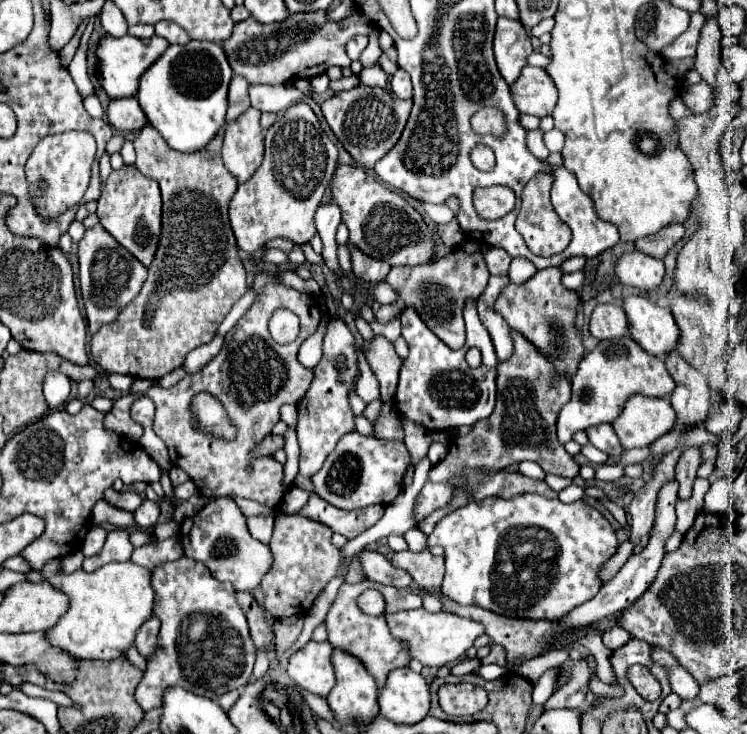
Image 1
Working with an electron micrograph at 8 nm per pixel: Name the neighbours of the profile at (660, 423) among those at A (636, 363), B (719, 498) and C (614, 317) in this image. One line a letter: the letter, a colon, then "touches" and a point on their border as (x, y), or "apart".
A: touches (639, 394)
B: apart
C: apart

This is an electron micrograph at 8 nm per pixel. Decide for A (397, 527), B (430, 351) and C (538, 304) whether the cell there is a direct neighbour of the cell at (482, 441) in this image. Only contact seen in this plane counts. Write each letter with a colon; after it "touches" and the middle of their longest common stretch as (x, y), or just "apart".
A: touches (429, 471)
B: touches (496, 396)
C: touches (541, 354)

